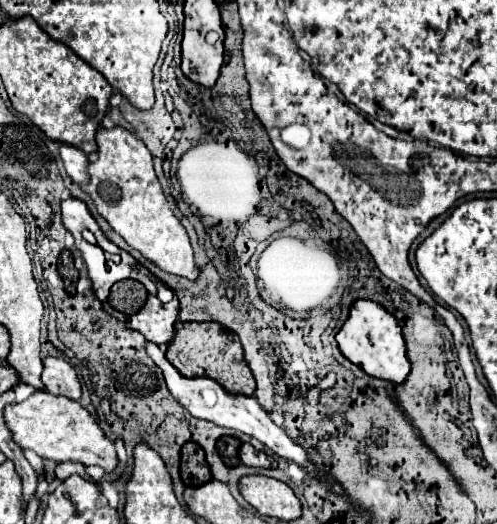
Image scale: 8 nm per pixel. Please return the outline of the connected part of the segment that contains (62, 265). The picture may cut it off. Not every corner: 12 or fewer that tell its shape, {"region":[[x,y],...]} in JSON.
{"region":[[71,251],[59,255],[59,275],[67,293],[73,295],[79,273]]}

